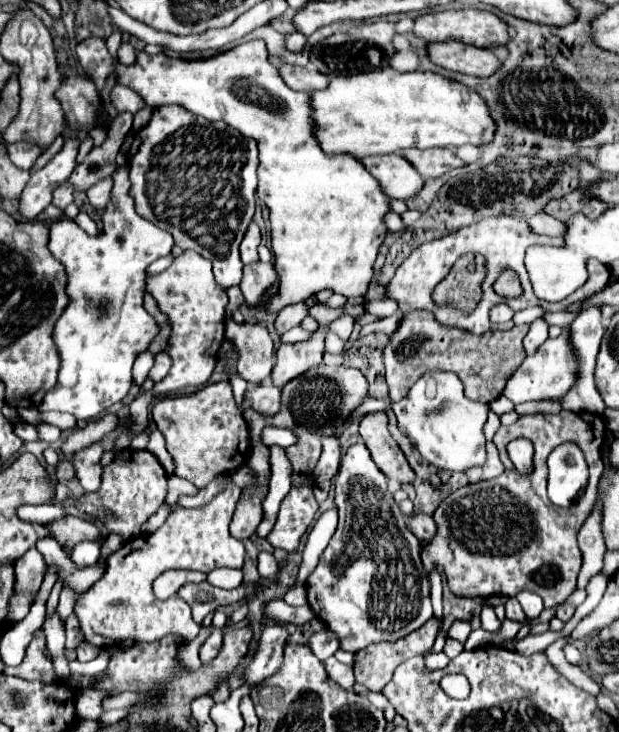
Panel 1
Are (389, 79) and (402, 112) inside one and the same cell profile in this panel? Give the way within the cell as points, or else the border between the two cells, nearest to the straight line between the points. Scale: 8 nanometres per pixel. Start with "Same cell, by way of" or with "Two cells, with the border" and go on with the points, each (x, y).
Same cell, by way of (391, 94)

